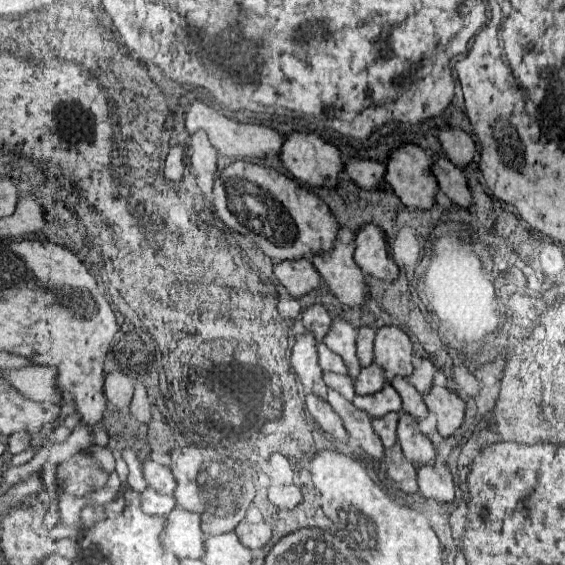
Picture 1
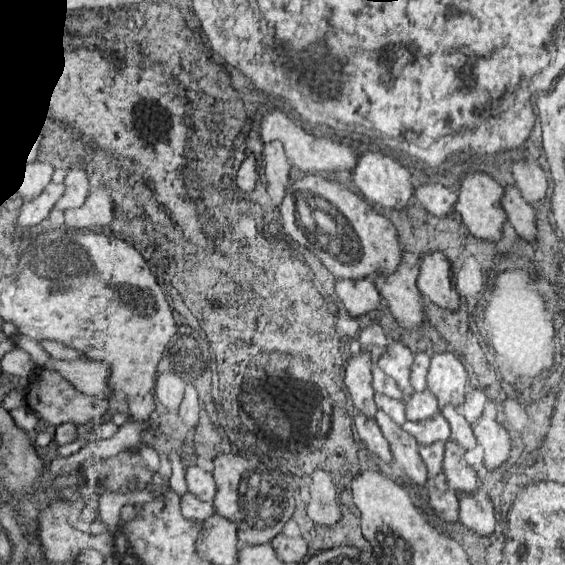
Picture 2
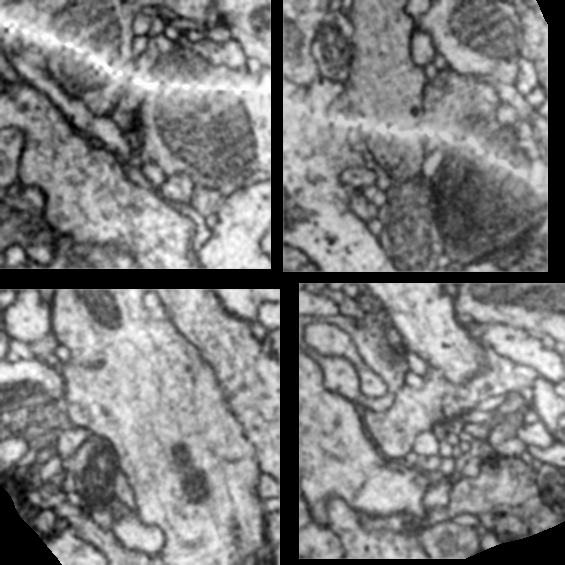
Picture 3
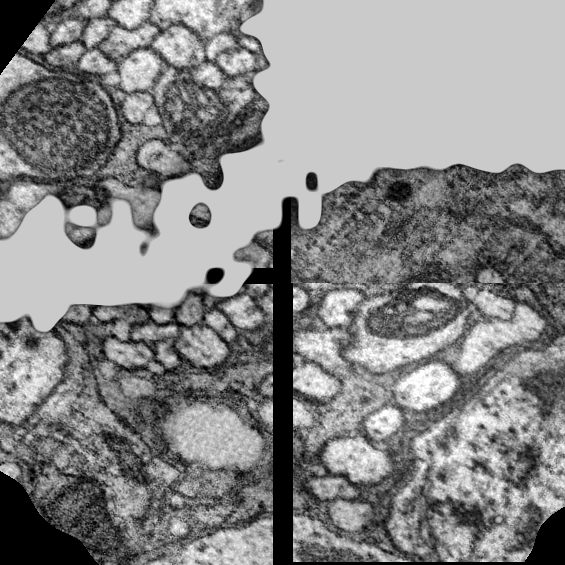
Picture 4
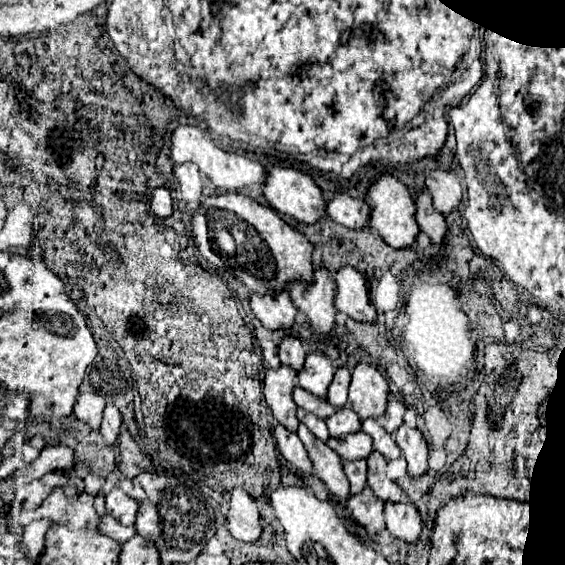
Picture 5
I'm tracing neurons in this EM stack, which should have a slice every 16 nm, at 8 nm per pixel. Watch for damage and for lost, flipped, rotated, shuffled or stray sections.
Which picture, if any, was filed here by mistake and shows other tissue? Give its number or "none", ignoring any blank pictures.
3

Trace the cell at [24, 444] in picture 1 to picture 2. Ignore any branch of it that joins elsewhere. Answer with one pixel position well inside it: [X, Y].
[65, 434]

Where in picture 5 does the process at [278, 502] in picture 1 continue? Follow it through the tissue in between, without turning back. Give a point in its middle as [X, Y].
[244, 524]

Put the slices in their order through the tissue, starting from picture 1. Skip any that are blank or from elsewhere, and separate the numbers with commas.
1, 2, 4, 5

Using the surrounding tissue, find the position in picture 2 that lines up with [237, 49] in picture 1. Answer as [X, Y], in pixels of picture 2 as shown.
[321, 65]

